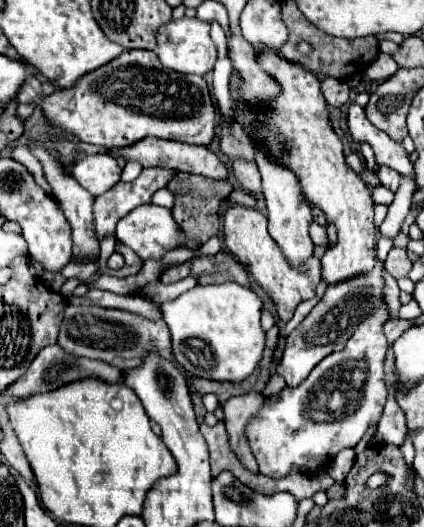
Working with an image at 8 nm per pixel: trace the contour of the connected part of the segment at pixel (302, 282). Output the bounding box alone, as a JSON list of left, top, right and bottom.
[223,204,321,322]

